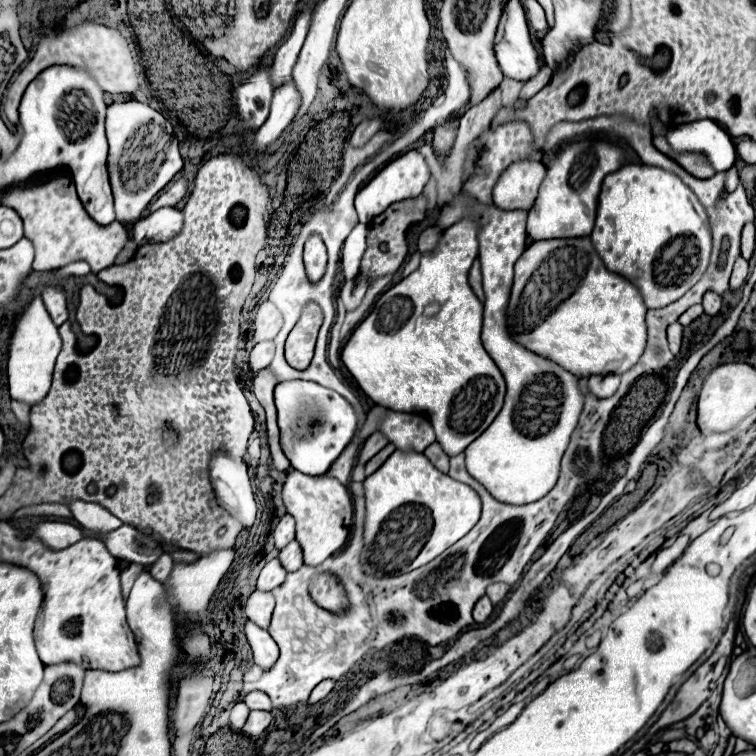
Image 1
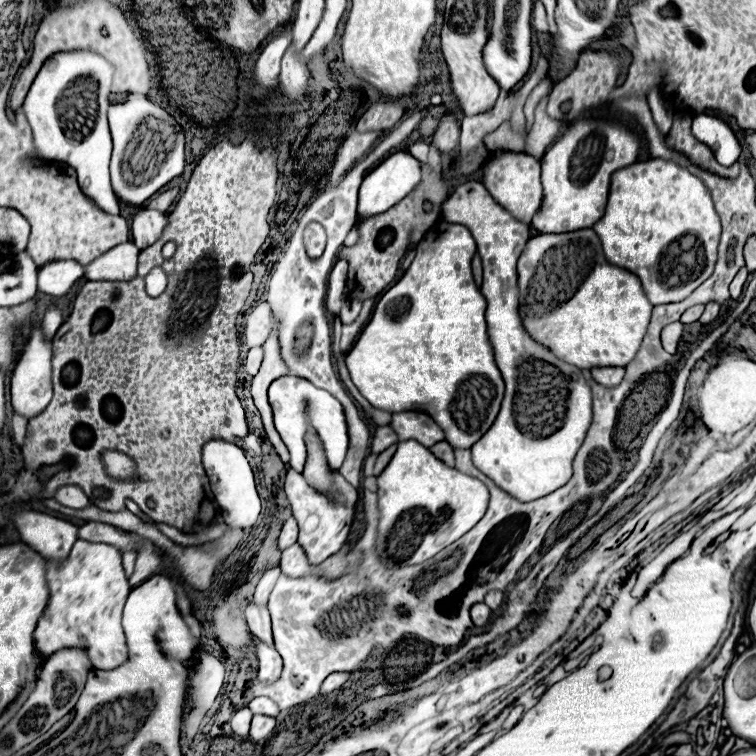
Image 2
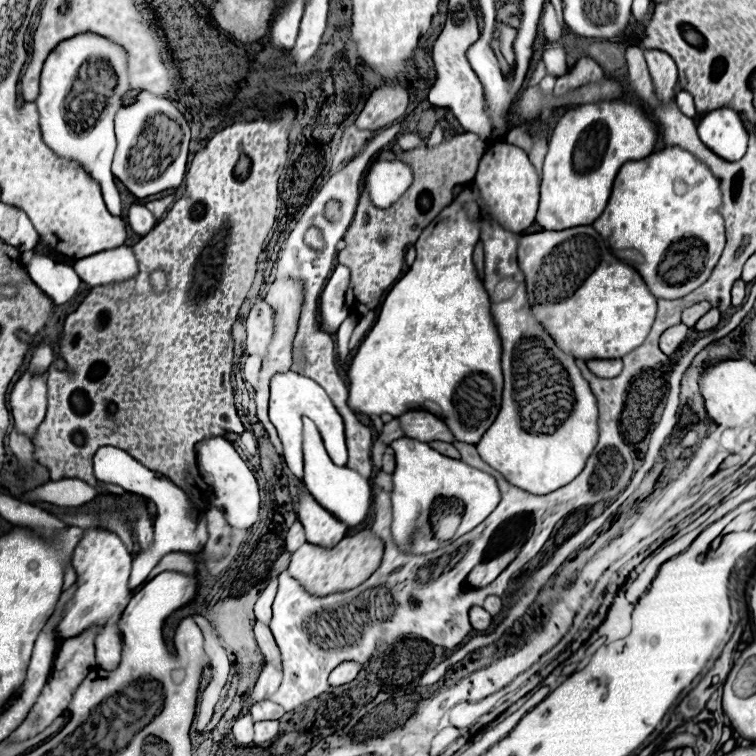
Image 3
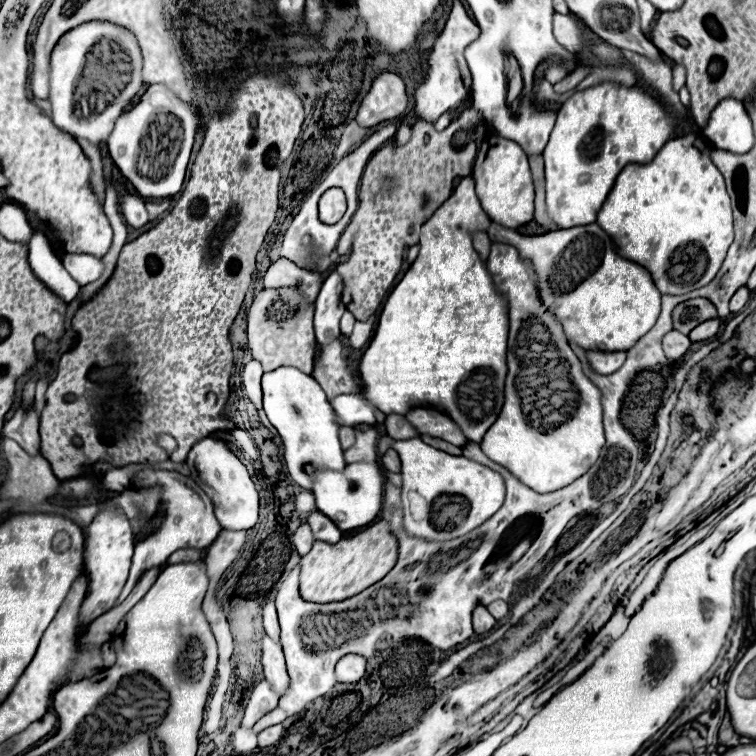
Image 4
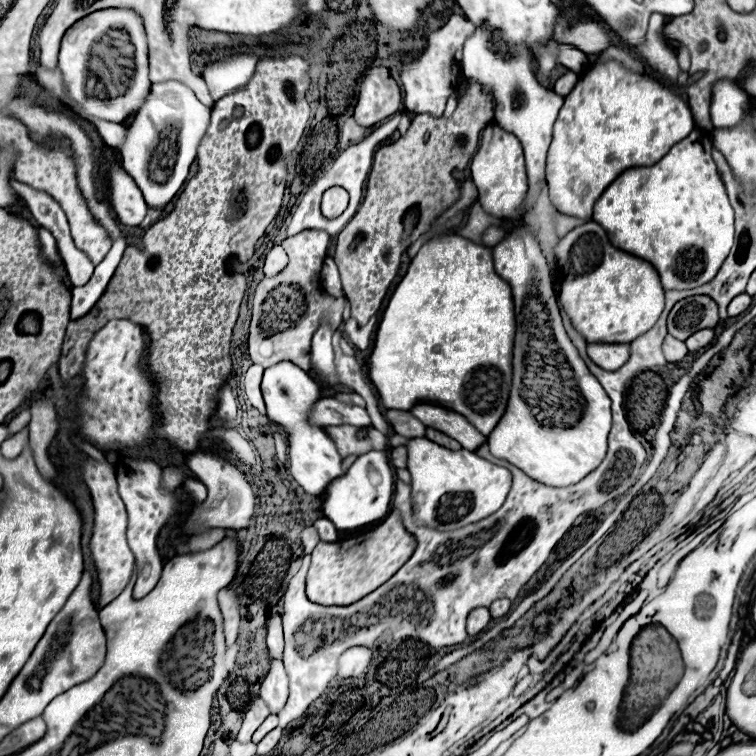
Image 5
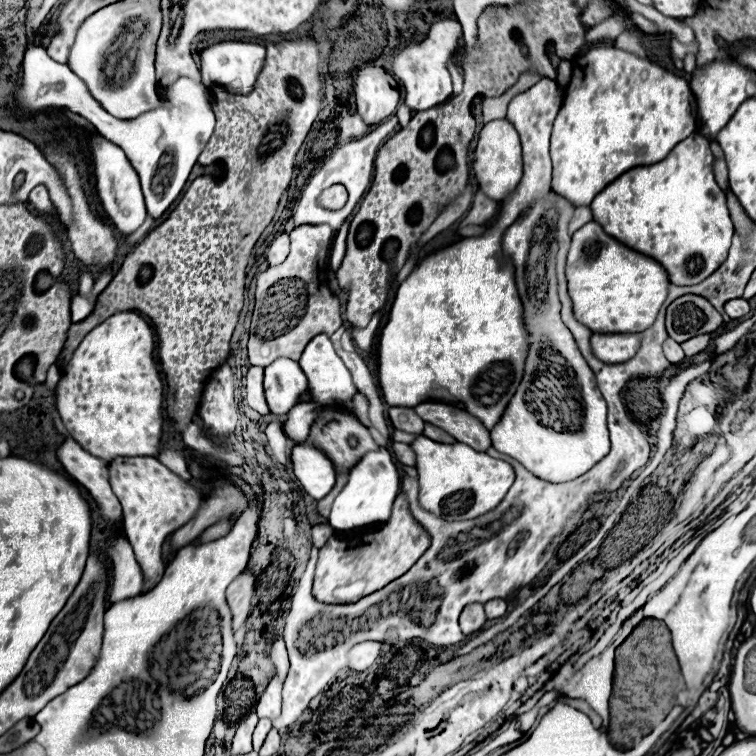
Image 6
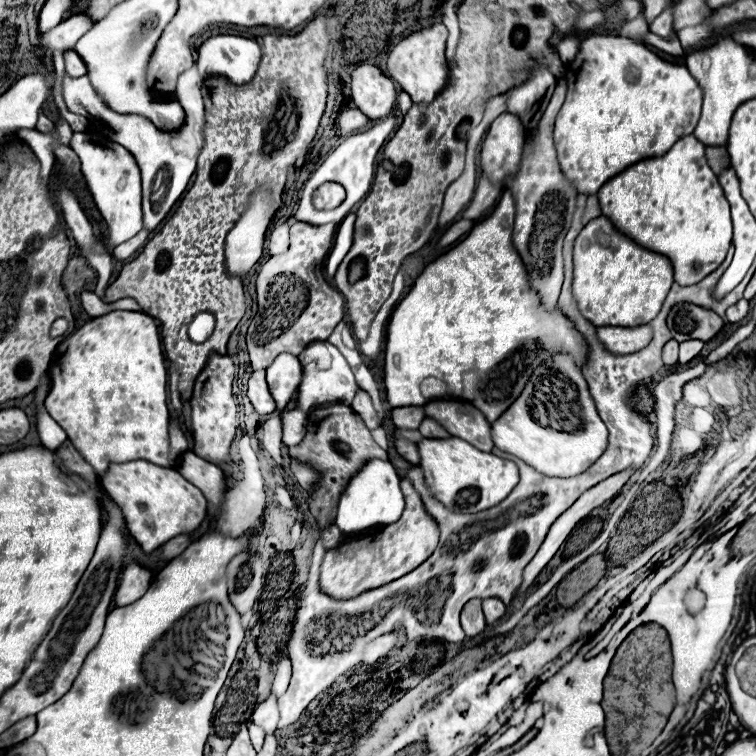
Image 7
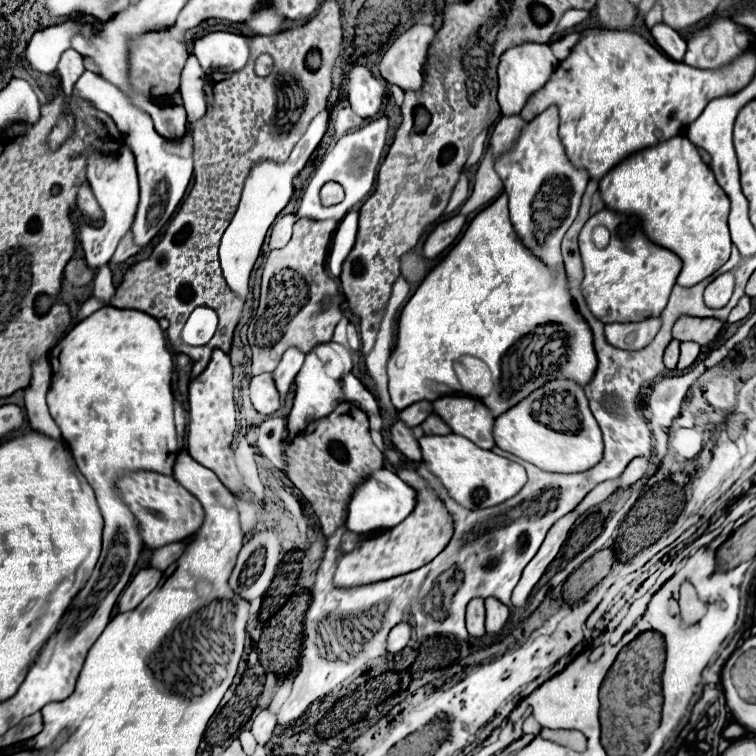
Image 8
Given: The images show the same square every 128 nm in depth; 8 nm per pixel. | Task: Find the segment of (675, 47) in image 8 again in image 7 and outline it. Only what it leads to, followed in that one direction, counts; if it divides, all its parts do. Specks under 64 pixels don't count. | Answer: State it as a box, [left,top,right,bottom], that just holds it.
[650,6,674,38]

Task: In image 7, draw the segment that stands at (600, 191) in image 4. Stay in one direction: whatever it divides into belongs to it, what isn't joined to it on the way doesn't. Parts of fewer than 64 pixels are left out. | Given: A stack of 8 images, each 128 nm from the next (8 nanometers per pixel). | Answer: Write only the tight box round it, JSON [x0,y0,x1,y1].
[554,36,702,194]

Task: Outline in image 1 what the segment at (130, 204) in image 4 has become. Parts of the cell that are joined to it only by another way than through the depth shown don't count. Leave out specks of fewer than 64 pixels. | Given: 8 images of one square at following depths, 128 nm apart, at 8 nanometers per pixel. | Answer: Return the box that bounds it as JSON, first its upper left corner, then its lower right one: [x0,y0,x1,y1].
[134,206,184,246]

